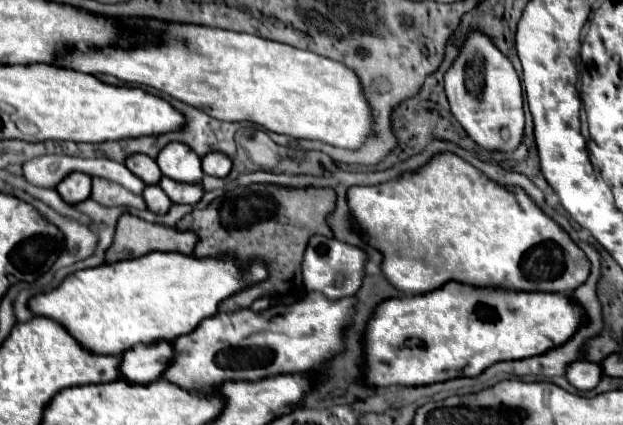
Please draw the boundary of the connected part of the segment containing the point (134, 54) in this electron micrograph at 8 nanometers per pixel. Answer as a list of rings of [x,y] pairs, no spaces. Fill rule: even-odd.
[[[125,19],[127,23],[149,25],[151,31],[157,31],[165,43],[135,47],[129,51],[123,49],[93,49],[93,51],[71,51],[67,55],[67,67],[81,73],[109,73],[123,81],[149,85],[159,89],[179,101],[185,101],[197,109],[203,109],[207,115],[213,115],[219,121],[253,121],[267,131],[283,133],[293,139],[313,139],[323,141],[333,147],[357,151],[375,131],[375,115],[363,93],[359,75],[345,63],[321,57],[311,51],[303,51],[285,43],[269,41],[249,33],[235,33],[205,25],[185,25],[185,23],[165,23],[157,19],[137,21]],[[177,35],[189,39],[189,43],[177,43]]]

